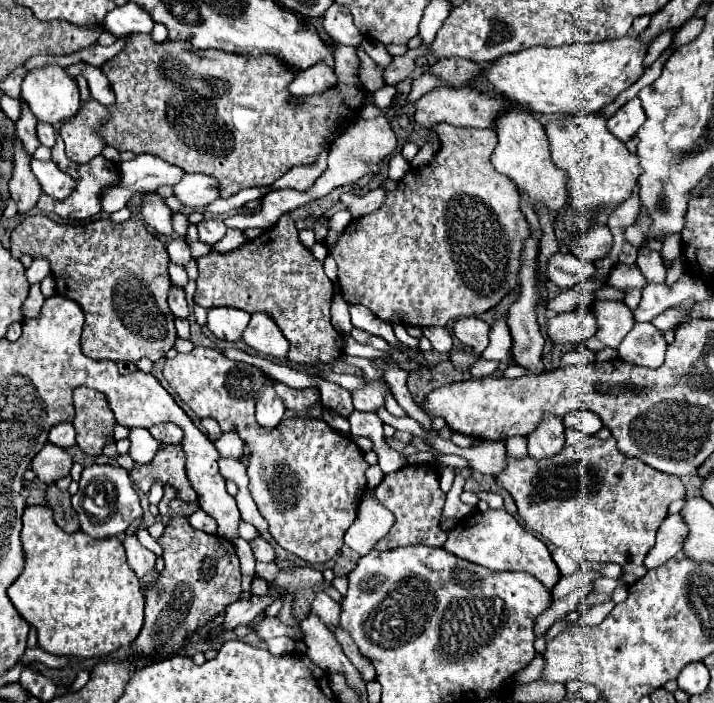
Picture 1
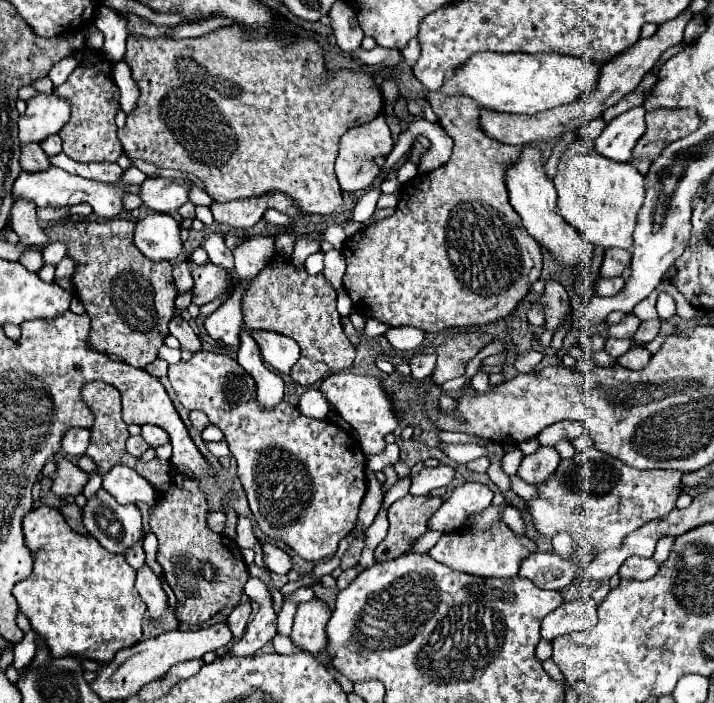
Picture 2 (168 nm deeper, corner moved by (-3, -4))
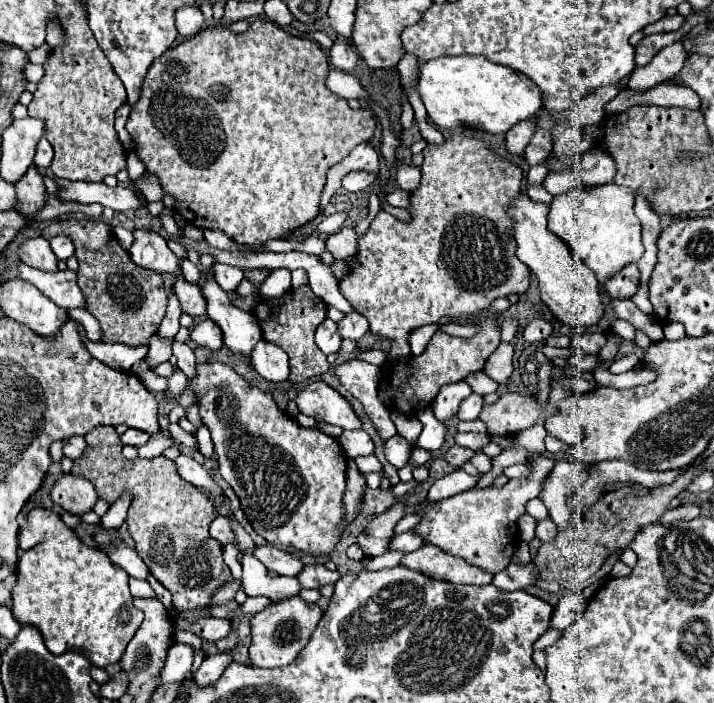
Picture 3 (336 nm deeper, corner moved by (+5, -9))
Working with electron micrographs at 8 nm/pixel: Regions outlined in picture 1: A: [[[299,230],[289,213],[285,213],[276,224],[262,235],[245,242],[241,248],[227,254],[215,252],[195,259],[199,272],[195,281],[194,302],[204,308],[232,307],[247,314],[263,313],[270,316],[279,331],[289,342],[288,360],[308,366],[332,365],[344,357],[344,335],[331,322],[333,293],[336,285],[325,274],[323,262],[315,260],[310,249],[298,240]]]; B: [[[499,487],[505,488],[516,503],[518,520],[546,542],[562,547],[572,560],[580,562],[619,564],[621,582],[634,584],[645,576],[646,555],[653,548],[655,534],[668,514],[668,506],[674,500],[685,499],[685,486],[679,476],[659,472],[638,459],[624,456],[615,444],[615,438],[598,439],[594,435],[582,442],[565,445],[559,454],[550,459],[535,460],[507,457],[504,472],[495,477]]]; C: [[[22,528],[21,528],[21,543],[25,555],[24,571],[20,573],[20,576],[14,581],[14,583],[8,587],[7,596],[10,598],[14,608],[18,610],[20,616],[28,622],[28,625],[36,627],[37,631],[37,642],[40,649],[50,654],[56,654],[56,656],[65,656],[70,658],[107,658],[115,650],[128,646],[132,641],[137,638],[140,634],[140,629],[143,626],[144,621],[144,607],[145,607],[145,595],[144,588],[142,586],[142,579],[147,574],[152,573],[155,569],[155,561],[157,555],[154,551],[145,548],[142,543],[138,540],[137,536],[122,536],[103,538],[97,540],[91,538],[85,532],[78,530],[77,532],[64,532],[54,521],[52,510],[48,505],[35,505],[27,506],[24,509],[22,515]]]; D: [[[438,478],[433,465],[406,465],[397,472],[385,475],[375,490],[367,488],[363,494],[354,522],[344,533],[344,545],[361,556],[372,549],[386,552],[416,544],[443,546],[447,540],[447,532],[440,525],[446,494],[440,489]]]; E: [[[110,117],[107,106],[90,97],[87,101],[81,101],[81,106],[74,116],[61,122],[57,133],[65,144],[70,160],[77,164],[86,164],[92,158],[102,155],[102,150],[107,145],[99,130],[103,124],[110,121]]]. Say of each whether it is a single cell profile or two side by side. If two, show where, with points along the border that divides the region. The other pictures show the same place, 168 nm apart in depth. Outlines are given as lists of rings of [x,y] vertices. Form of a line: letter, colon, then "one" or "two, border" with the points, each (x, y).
A: one
B: one
C: two, border (122, 538), (121, 543), (124, 548), (127, 565), (140, 581)
D: two, border (375, 490), (374, 494), (376, 497), (394, 516), (393, 524), (374, 545), (375, 548)
E: one

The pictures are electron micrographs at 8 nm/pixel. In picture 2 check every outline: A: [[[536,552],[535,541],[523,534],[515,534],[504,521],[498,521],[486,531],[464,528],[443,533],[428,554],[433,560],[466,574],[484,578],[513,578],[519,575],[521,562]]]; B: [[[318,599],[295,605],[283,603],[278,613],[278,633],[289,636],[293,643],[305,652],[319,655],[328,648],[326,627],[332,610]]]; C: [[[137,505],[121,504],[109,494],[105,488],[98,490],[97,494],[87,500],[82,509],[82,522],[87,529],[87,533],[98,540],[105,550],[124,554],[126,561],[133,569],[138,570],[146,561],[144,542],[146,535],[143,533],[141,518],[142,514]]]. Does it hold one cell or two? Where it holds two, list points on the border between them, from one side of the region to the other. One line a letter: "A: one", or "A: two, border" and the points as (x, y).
A: one
B: two, border (298, 605), (293, 616), (289, 632), (290, 636)
C: two, border (143, 535), (133, 545), (123, 553)

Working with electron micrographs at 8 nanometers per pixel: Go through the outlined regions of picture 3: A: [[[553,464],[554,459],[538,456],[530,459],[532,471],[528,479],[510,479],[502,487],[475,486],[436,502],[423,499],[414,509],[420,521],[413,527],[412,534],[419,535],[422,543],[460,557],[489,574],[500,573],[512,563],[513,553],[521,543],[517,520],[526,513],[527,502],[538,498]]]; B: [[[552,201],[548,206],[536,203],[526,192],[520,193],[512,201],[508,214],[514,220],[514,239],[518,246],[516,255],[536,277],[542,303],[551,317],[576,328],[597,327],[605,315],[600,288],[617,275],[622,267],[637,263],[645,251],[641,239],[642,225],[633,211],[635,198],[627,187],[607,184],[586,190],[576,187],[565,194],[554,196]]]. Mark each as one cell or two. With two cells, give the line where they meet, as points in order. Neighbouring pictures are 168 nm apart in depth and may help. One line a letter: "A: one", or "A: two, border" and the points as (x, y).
A: one
B: two, border (548, 206), (546, 226), (568, 247), (571, 254), (594, 274), (594, 277), (601, 286)

